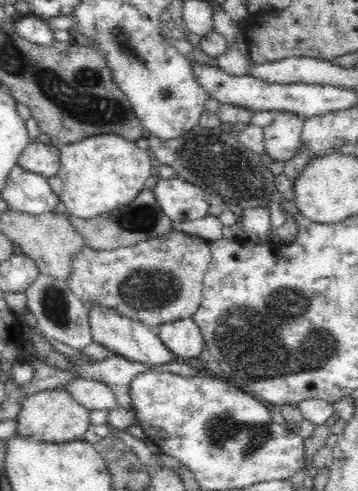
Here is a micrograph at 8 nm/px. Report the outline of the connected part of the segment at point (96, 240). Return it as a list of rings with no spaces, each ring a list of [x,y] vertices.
[[[142,189],[139,195],[126,206],[118,207],[109,213],[98,214],[94,218],[82,219],[68,215],[74,229],[84,237],[84,244],[94,250],[114,250],[115,248],[134,246],[137,242],[150,238],[160,238],[172,230],[172,221],[158,205],[153,190]]]

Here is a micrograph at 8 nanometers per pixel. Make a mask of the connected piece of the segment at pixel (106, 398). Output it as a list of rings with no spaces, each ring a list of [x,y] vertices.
[[[76,376],[66,387],[58,387],[68,391],[76,402],[91,410],[116,410],[116,397],[110,387],[100,381],[88,380]]]

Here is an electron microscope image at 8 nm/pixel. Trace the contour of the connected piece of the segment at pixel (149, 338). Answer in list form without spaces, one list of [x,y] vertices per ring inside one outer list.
[[[104,306],[89,308],[89,324],[93,342],[103,345],[111,354],[120,355],[127,360],[146,364],[152,368],[161,368],[178,360],[170,350],[160,341],[154,329],[146,327],[136,319],[122,316],[118,312]]]

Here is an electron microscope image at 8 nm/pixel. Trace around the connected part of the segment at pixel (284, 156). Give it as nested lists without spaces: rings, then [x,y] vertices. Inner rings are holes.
[[[287,111],[276,112],[271,123],[264,127],[264,148],[274,161],[290,160],[301,144],[305,117]]]

